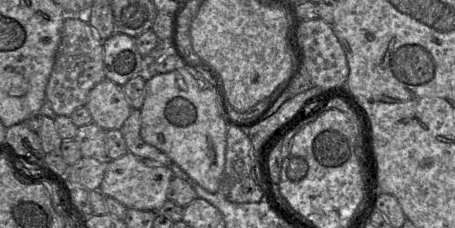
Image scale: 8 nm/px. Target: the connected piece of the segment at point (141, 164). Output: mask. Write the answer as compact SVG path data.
M127 152L108 162L99 190L105 197L114 198L128 209L158 212L168 199L167 192L173 177L169 167Z

